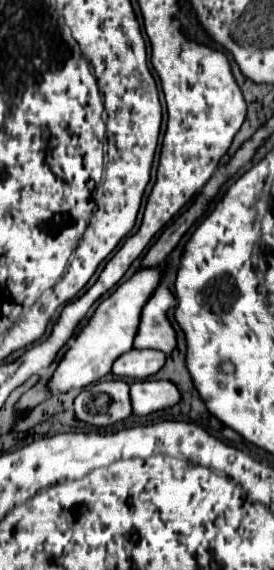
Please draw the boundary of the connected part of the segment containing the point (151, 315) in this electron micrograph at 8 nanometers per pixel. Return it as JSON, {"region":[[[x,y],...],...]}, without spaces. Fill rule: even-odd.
{"region":[[[158,286],[150,300],[142,308],[142,320],[134,338],[134,348],[154,348],[170,354],[176,346],[176,334],[168,320],[168,314],[174,310],[176,298],[168,286]]]}

